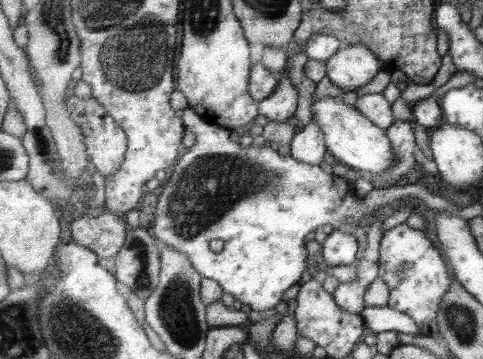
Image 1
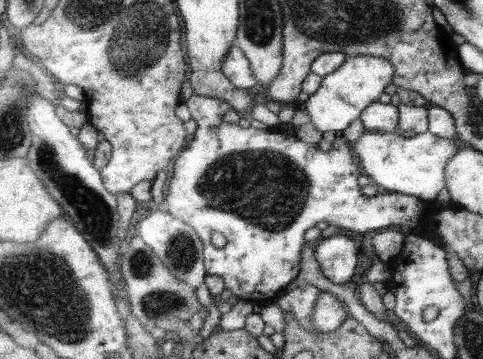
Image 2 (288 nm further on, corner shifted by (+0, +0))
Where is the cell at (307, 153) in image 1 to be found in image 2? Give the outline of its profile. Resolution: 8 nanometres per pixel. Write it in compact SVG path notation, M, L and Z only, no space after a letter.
M359 54L359 56L349 56L345 66L341 66L337 72L329 74L323 80L321 90L311 96L311 100L305 104L305 112L311 118L311 124L317 132L335 132L337 136L351 126L357 118L365 114L373 102L379 100L379 96L385 92L389 84L393 84L395 76L395 66L387 58L371 56L371 54Z

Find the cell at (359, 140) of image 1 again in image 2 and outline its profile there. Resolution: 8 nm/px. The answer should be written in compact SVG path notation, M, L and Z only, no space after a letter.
M363 130L351 148L357 154L363 172L375 182L383 192L397 192L417 196L423 202L433 204L437 194L447 188L447 166L459 152L459 140L449 140L433 134L431 130L415 138L403 138L399 132L369 132Z

